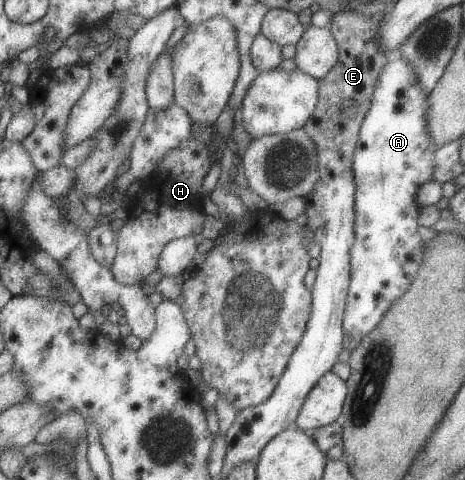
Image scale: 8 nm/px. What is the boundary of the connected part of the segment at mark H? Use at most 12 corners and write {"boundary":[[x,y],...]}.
{"boundary":[[194,137],[125,196],[112,266],[120,284],[159,270],[202,234],[214,161]]}

